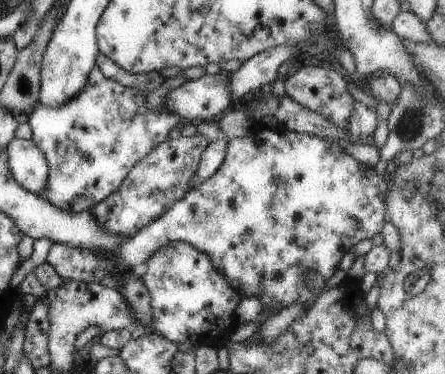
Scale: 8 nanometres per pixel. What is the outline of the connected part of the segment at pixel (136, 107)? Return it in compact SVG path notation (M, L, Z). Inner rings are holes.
M94 65L80 92L58 108L49 109L36 103L28 112L26 124L30 127L30 140L43 152L48 165L48 178L38 196L61 211L79 213L88 211L97 202L114 192L128 171L155 145L167 138L168 131L180 120L163 111L147 112L144 91L138 91L106 78Z

